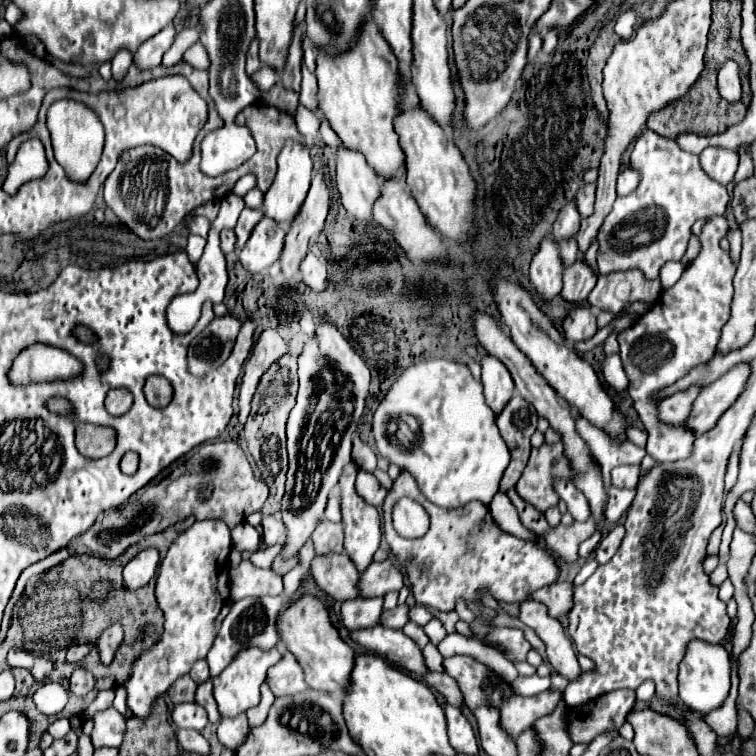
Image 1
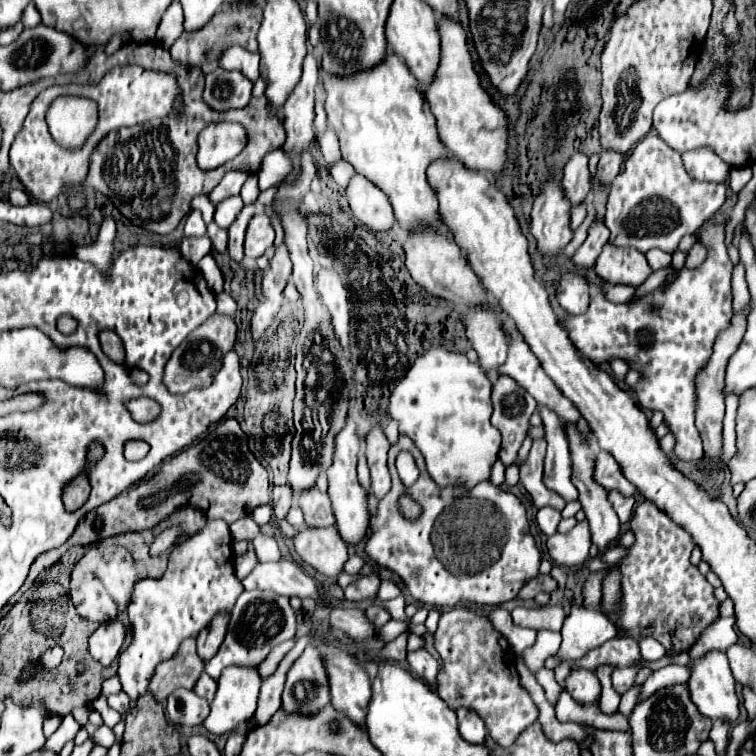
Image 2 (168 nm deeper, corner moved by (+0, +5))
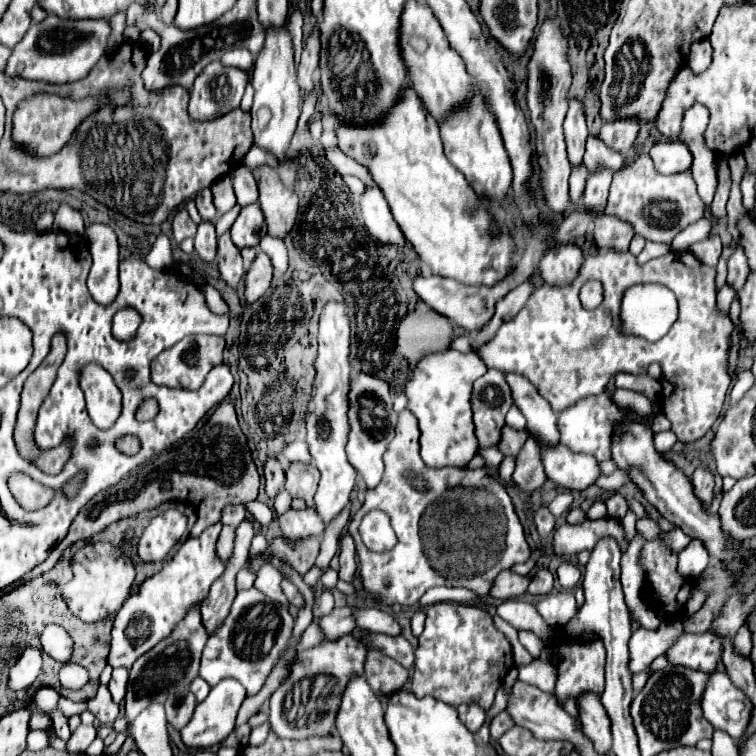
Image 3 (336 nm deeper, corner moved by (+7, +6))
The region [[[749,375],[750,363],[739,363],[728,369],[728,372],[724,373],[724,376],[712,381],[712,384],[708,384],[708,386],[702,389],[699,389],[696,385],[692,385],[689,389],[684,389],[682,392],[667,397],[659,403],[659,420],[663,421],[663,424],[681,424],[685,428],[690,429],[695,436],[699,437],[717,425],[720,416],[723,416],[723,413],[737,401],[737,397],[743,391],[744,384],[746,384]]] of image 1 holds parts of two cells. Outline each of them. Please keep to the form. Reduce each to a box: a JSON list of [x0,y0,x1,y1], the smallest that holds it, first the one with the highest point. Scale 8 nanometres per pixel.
[[682,363,750,437],[659,385,701,425]]

